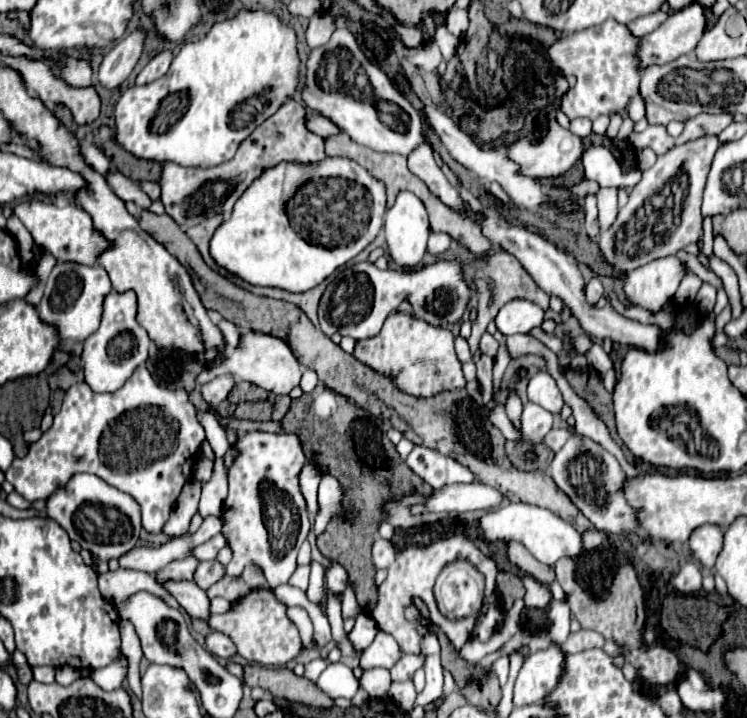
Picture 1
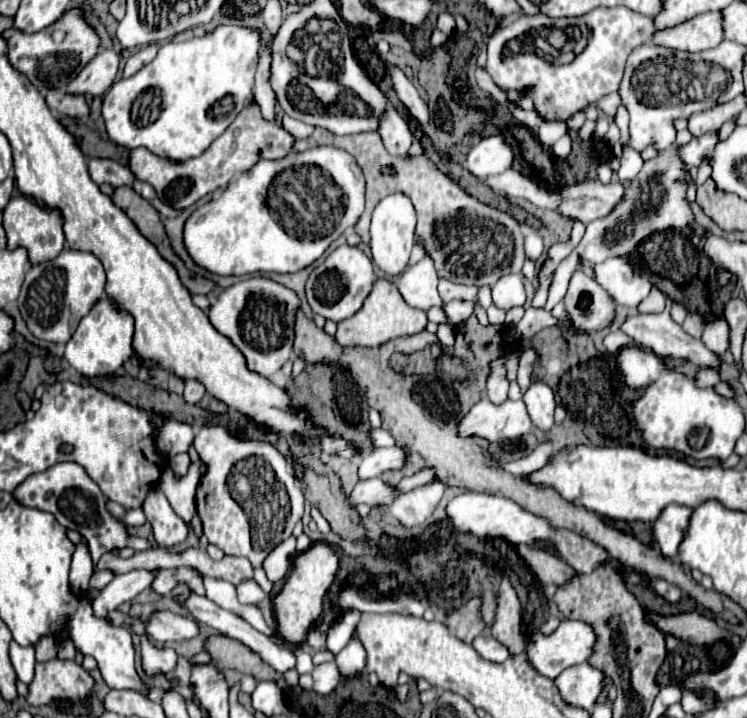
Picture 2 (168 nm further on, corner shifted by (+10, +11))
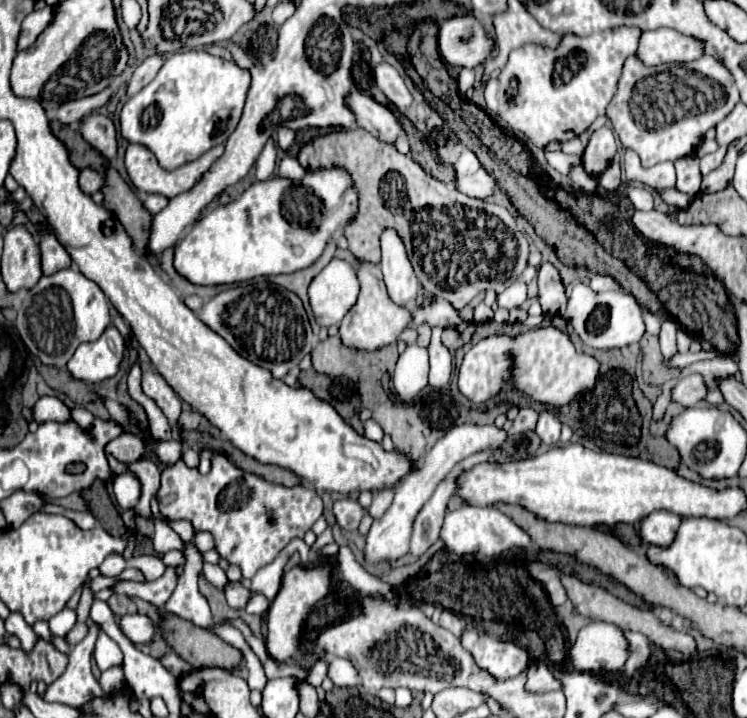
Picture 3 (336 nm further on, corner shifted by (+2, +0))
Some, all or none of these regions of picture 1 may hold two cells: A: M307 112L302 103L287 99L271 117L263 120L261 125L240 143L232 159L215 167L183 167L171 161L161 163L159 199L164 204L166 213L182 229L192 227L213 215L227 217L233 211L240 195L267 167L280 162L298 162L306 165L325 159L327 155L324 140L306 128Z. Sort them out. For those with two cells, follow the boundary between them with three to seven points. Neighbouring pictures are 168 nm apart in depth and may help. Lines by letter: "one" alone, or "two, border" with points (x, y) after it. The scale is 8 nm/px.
A: one

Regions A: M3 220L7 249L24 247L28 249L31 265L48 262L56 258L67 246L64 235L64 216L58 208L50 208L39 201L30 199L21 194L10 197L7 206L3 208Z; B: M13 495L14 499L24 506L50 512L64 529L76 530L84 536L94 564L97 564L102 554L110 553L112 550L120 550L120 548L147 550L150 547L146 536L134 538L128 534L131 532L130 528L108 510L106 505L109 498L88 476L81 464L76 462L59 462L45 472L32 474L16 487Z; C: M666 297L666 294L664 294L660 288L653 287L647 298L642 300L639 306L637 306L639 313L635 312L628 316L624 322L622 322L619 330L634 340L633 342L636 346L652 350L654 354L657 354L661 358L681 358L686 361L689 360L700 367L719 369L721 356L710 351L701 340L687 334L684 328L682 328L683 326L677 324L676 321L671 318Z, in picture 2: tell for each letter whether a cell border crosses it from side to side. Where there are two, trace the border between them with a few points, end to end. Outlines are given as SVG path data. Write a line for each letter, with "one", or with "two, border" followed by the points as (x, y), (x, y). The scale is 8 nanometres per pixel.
A: one
B: one
C: two, border (667, 308), (658, 313), (639, 313)

